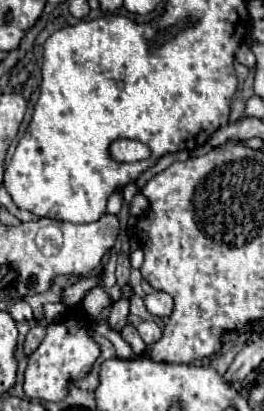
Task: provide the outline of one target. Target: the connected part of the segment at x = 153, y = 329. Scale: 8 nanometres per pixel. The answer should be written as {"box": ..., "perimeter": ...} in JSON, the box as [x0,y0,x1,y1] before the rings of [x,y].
{"box":[136,321,162,345],"perimeter":[[[142,321],[136,329],[138,329],[138,333],[140,333],[140,337],[142,337],[142,341],[144,341],[146,345],[156,343],[156,341],[162,337],[162,329],[160,329],[160,325],[154,323],[154,321]]]}

